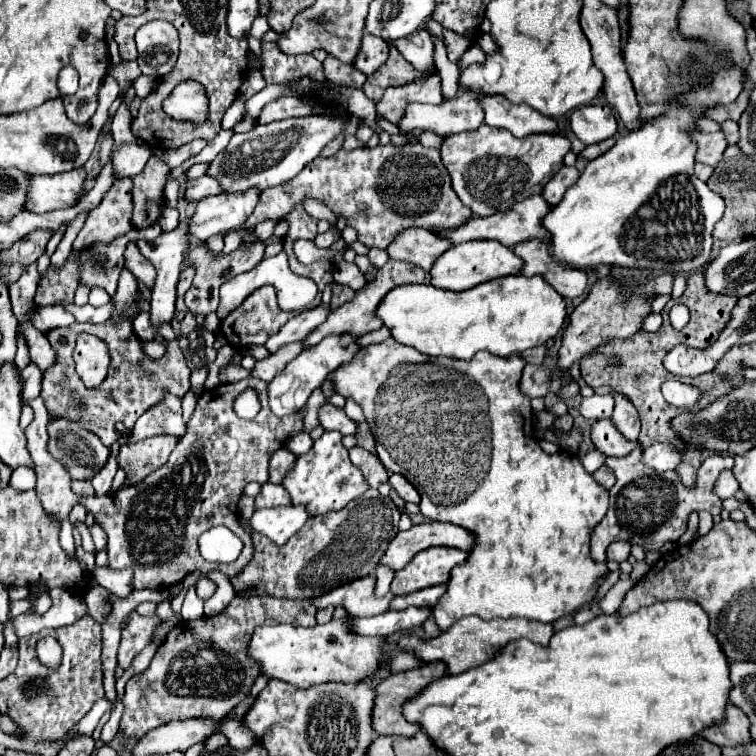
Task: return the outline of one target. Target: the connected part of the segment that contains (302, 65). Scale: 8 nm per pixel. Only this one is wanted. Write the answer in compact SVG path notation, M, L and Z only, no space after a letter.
M264 43L262 45L262 75L268 83L286 85L296 83L304 77L310 77L316 83L324 83L324 69L318 59L312 55L284 55L280 49L276 49L276 43Z

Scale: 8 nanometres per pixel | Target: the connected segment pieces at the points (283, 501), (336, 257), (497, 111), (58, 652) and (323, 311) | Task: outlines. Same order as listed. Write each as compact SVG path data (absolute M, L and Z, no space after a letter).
M264 483L262 491L254 497L254 507L264 509L264 507L280 507L280 505L290 505L288 491L282 485Z
M304 239L294 241L292 251L298 257L298 261L304 263L304 265L308 265L312 261L318 261L320 257L328 257L328 261L332 261L332 263L340 263L342 261L342 253L332 253L328 249L318 249L312 241L304 241Z
M482 97L486 111L486 125L508 129L514 137L528 137L534 133L560 133L552 117L536 113L528 105L512 105L504 97Z
M44 637L38 641L36 645L36 653L40 657L40 661L44 665L48 665L50 669L56 669L56 665L60 665L60 657L62 657L62 649L60 643L52 637Z
M318 305L314 309L308 309L296 317L292 317L276 335L272 335L266 343L266 349L270 353L276 353L282 345L286 343L294 343L294 341L302 341L312 329L316 329L320 323L326 321L330 313L330 305Z

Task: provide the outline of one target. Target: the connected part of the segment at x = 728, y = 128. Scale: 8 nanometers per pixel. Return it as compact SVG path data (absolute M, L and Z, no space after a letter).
M724 121L724 123L720 123L720 129L722 129L722 133L726 135L728 145L732 145L732 143L738 141L738 137L740 137L740 133L738 133L738 123L734 123L734 121Z

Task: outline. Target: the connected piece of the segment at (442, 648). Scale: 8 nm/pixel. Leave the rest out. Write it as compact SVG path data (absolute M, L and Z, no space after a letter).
M476 615L464 617L460 621L456 621L450 629L442 631L438 637L434 639L418 639L414 633L412 635L402 635L398 641L398 647L406 653L412 653L414 657L418 657L420 661L444 661L448 667L450 675L458 675L462 669L468 669L472 665L484 663L488 659L492 659L496 655L498 649L502 649L508 641L516 641L516 639L530 639L534 643L546 645L552 637L552 627L550 625L542 625L538 621L532 619L490 619L484 621Z

